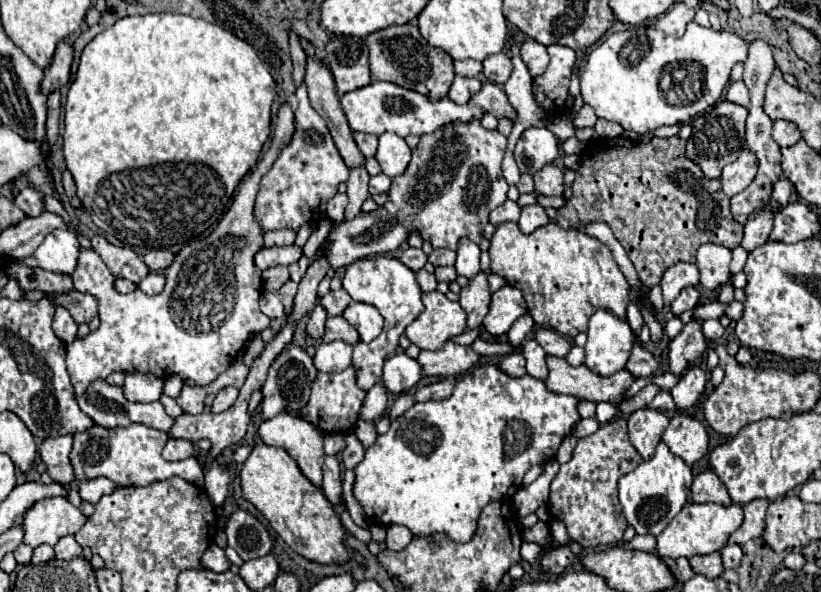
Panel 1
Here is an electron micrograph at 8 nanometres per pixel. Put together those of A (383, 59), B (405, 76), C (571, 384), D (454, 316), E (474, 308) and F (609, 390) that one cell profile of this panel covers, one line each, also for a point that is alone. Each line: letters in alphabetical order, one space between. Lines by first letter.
A B
C F
D
E

